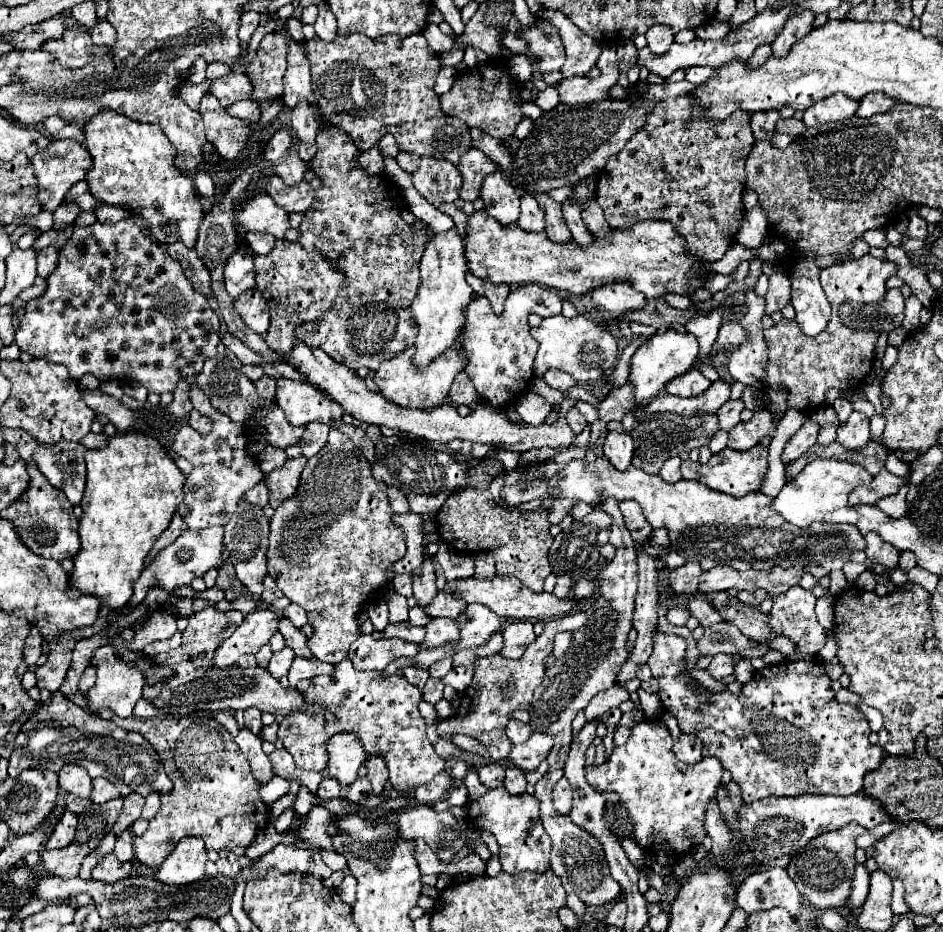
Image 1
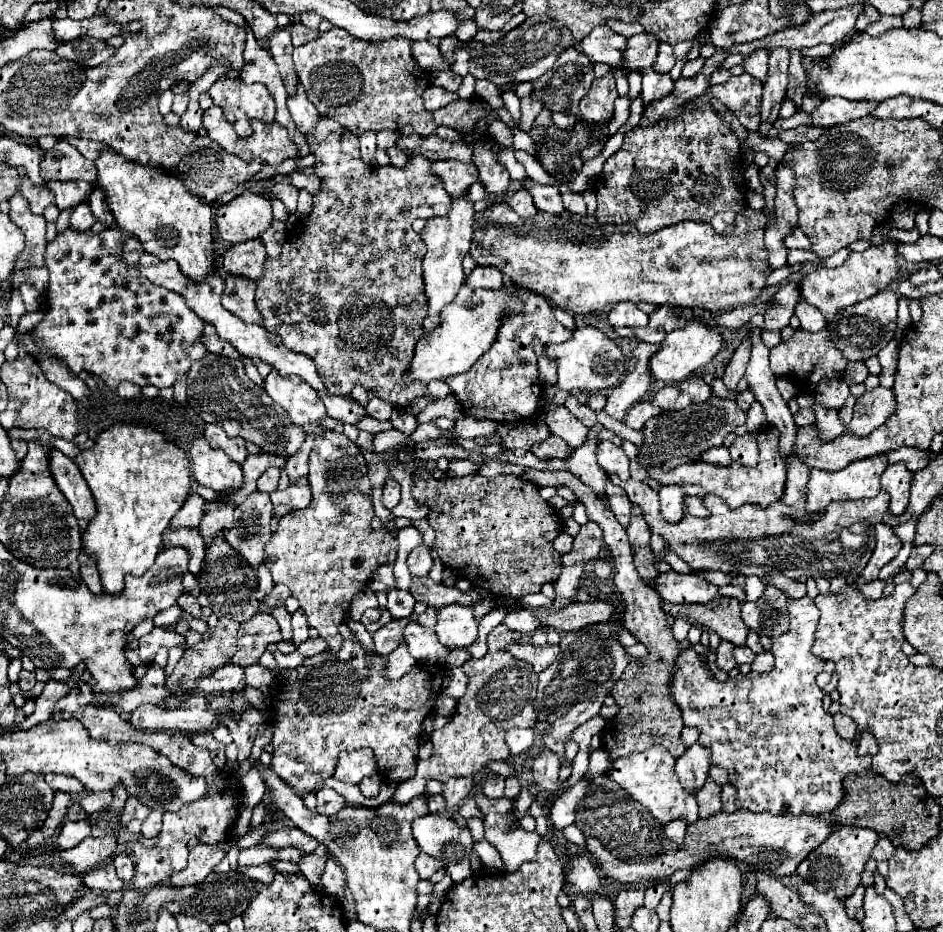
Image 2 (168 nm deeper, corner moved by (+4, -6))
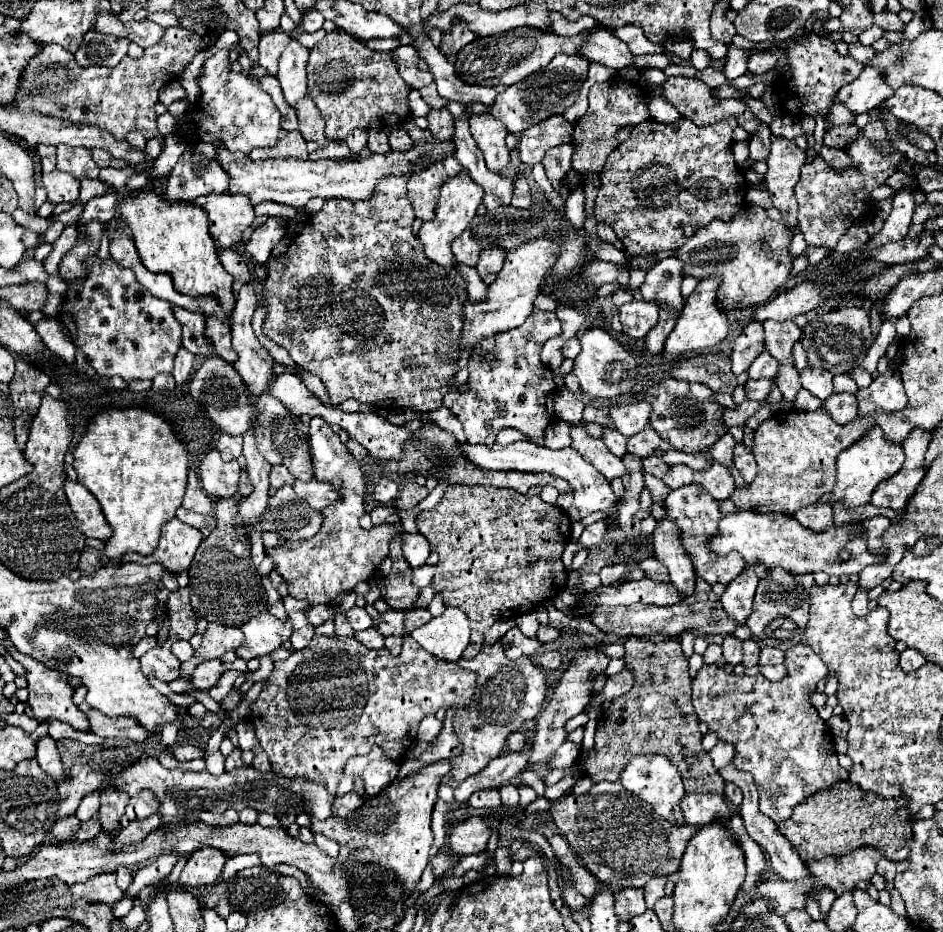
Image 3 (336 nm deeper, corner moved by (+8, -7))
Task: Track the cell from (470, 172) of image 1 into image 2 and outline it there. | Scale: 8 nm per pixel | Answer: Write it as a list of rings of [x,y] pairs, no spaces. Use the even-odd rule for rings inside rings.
[[[435,161],[431,163],[431,173],[443,181],[445,191],[451,197],[461,197],[479,175],[473,163],[463,161]]]

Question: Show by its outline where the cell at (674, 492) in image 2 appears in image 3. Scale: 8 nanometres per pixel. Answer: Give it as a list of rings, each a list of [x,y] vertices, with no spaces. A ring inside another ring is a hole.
[[[665,516],[657,520],[657,528],[653,532],[653,548],[655,558],[667,566],[671,582],[679,588],[679,592],[683,592],[683,596],[689,596],[695,590],[695,572],[681,542],[675,518]]]

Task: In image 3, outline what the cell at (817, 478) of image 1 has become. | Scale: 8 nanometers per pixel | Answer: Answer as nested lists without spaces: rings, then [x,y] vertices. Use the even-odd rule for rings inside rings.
[[[873,428],[863,440],[859,440],[859,444],[853,444],[853,448],[849,448],[849,452],[841,452],[837,458],[837,482],[835,488],[831,490],[831,500],[829,504],[837,504],[841,502],[845,508],[857,508],[863,504],[869,504],[873,490],[877,488],[879,482],[887,480],[889,476],[893,476],[901,464],[903,464],[903,450],[897,444],[889,444],[887,440],[883,440],[883,432],[879,432],[877,428]]]

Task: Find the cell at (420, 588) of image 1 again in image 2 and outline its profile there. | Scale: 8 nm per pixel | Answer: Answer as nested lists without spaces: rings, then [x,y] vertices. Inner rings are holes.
[[[421,543],[421,545],[417,545],[417,547],[409,553],[407,565],[409,565],[409,571],[411,571],[413,577],[423,577],[423,575],[429,573],[431,563],[433,563],[429,551],[431,551],[431,549],[429,549],[425,543]]]

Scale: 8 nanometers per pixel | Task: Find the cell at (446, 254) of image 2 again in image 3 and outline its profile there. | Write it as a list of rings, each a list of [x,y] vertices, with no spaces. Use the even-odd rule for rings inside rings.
[[[459,172],[457,176],[453,176],[451,180],[447,180],[441,188],[441,198],[439,198],[439,204],[435,206],[435,218],[433,220],[427,220],[421,224],[419,232],[417,232],[417,238],[419,242],[423,244],[425,248],[425,254],[427,258],[445,268],[445,270],[451,270],[453,264],[455,264],[455,256],[451,252],[451,242],[461,236],[461,232],[467,228],[467,224],[473,220],[475,216],[475,210],[477,206],[481,204],[481,198],[483,198],[483,188],[475,186],[475,182],[467,176],[467,172]]]

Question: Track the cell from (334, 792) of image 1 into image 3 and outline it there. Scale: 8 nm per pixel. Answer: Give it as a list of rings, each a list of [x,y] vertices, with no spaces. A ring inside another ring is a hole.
[[[349,792],[349,794],[343,794],[343,796],[335,796],[331,812],[335,816],[347,816],[355,808],[359,808],[361,804],[363,804],[363,798],[359,794],[355,794],[355,792]]]

